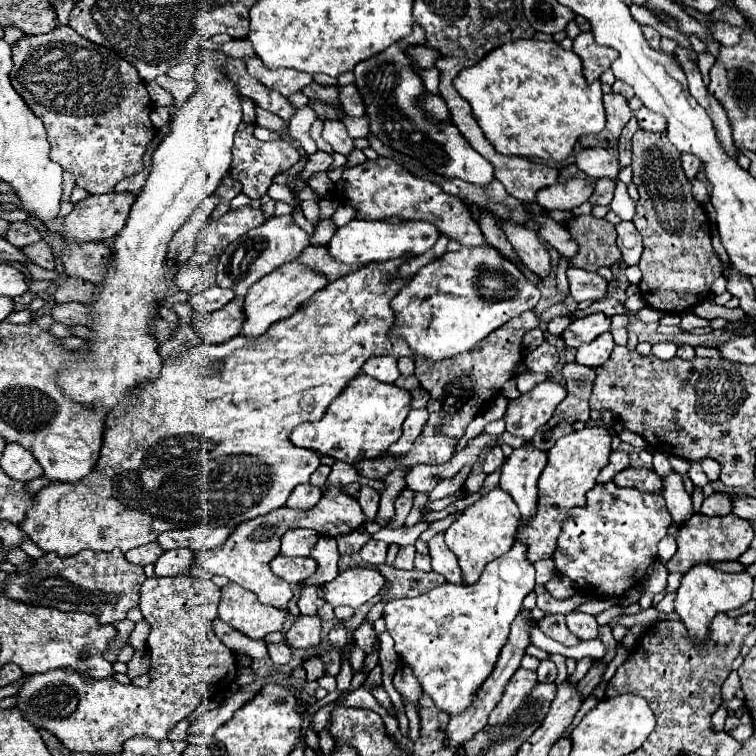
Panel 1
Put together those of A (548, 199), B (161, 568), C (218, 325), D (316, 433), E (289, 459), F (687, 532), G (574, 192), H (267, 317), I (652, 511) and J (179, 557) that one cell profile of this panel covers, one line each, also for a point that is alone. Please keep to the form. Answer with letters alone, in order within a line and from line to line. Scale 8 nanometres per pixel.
A G
B J
C
D
E
F
H
I

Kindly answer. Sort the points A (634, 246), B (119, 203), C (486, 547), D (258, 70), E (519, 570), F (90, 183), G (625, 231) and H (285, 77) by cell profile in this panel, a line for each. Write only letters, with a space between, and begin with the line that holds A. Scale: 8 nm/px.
A G
B
C
D H
E
F

